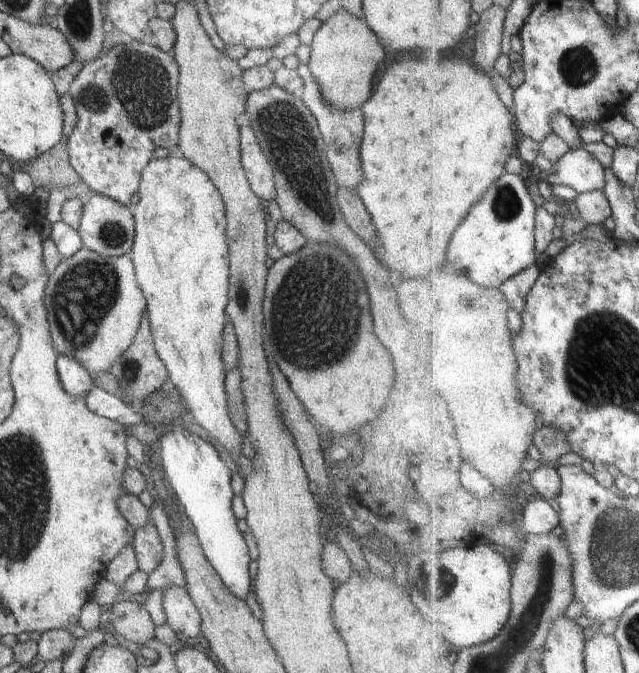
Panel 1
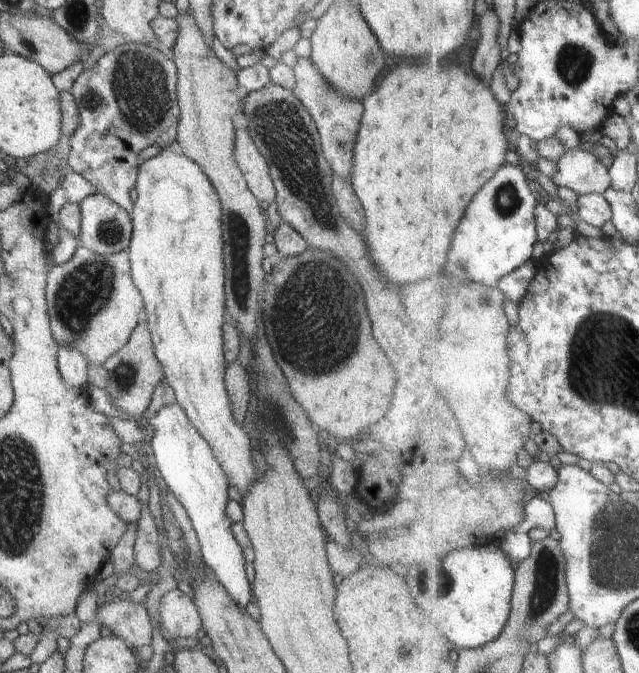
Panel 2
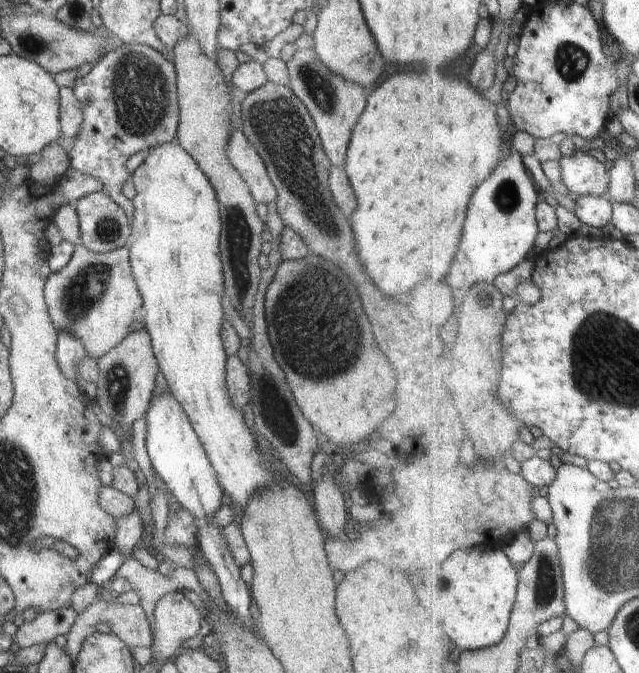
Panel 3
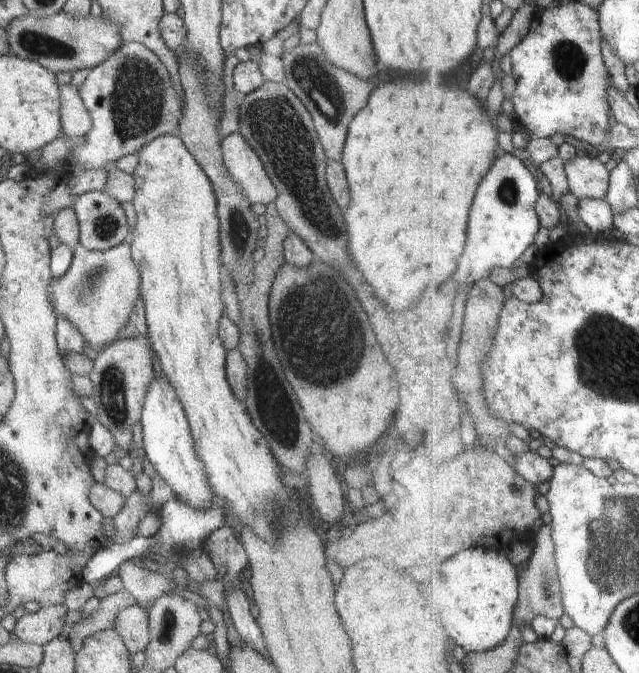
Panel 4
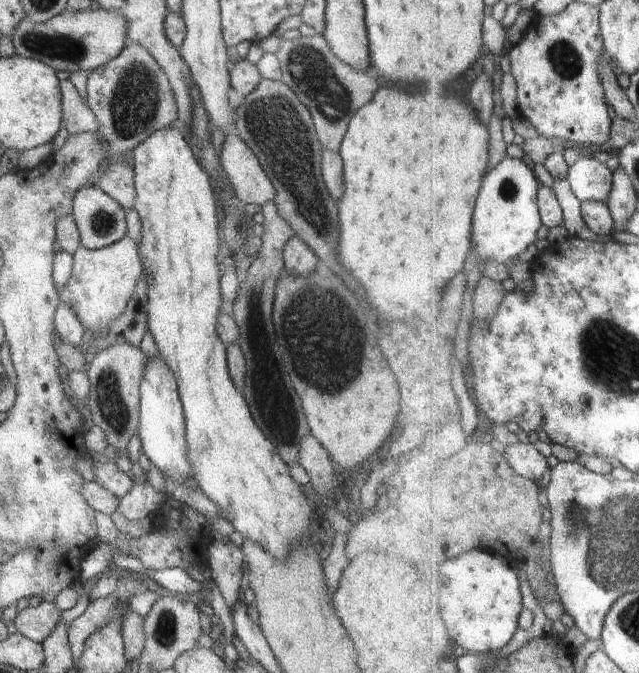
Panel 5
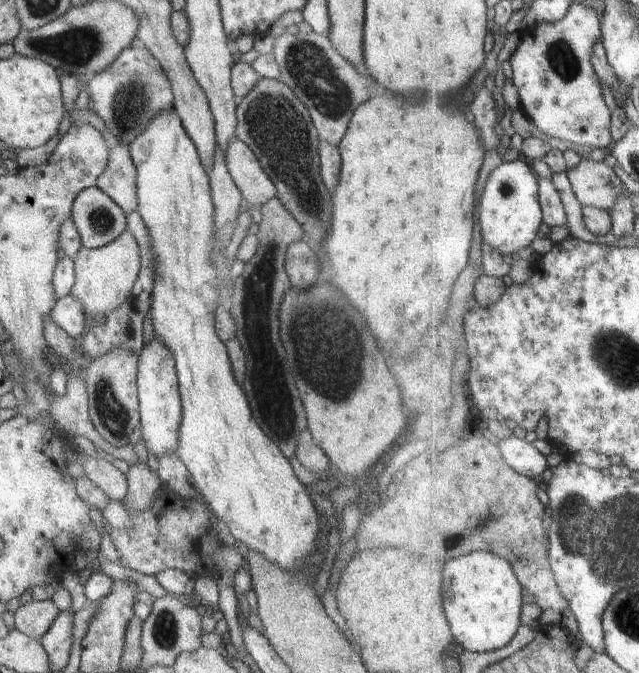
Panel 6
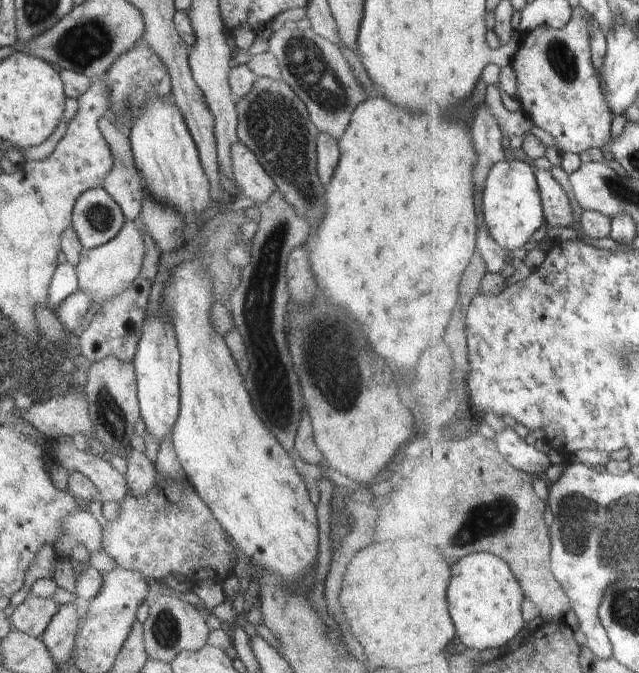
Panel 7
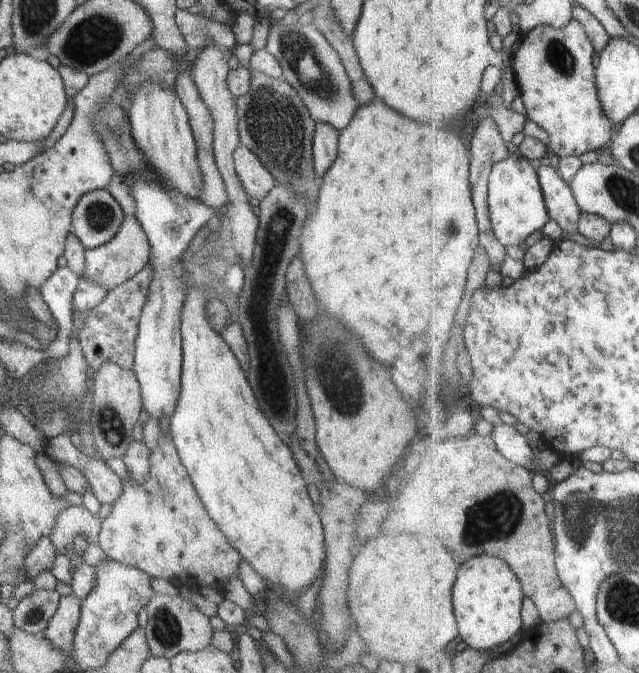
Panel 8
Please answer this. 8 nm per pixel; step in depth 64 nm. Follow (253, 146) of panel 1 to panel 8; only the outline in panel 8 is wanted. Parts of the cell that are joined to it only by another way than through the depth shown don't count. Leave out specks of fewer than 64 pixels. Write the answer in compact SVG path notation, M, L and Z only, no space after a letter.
M241 145L234 151L233 159L236 174L249 198L257 198L260 201L266 198L277 182L256 154Z

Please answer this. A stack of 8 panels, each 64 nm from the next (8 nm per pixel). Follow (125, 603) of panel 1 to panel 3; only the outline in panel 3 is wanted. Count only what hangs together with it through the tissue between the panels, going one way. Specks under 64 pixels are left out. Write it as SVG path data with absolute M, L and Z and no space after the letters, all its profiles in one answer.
M98 597L76 618L65 647L68 656L78 656L78 628L90 630L92 622L106 622L112 633L134 650L154 642L148 615L140 605L116 604Z

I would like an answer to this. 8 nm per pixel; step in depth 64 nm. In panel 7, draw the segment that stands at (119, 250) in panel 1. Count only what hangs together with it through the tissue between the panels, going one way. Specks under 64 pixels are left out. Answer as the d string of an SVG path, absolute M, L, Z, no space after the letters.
M102 187L82 192L74 202L71 226L84 249L93 249L114 239L125 223L122 209Z

